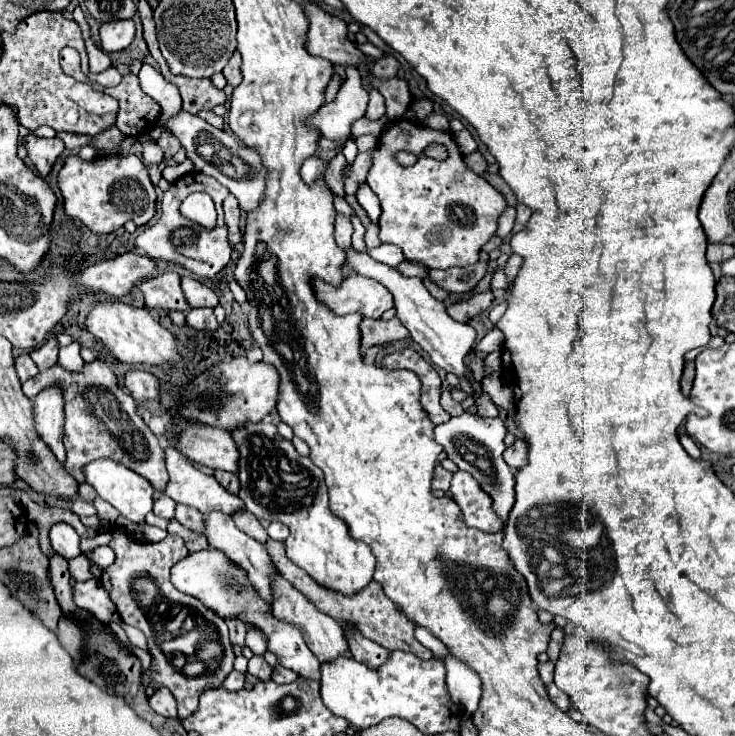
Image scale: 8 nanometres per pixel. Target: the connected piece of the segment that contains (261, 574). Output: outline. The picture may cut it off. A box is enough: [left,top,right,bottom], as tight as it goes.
[207,514,277,604]

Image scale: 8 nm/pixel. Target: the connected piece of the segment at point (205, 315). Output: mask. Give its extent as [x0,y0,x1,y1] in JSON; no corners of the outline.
[187,308,219,330]

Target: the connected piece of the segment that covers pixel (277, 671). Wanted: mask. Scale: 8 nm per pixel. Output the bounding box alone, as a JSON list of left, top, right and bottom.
[271,666,299,684]

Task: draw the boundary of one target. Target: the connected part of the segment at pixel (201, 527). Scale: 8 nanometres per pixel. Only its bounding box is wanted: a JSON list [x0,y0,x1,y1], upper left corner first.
[175,504,205,534]

